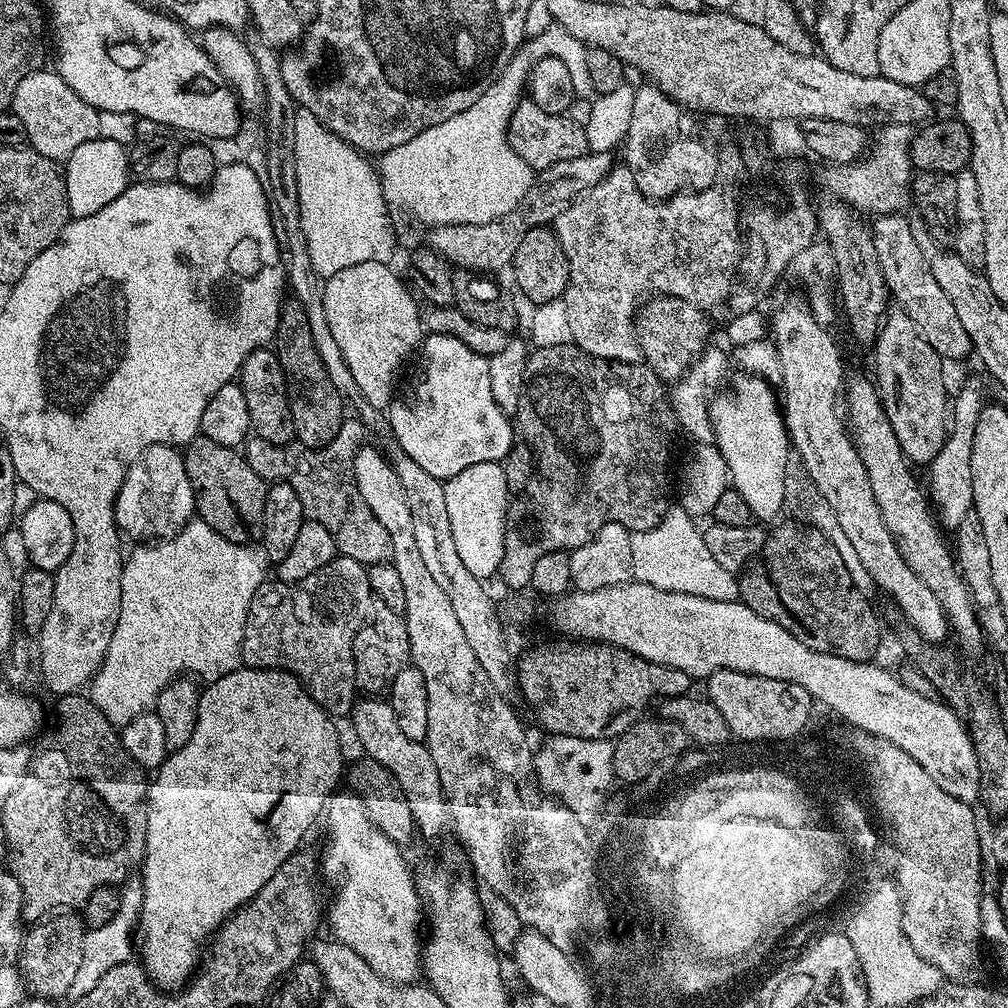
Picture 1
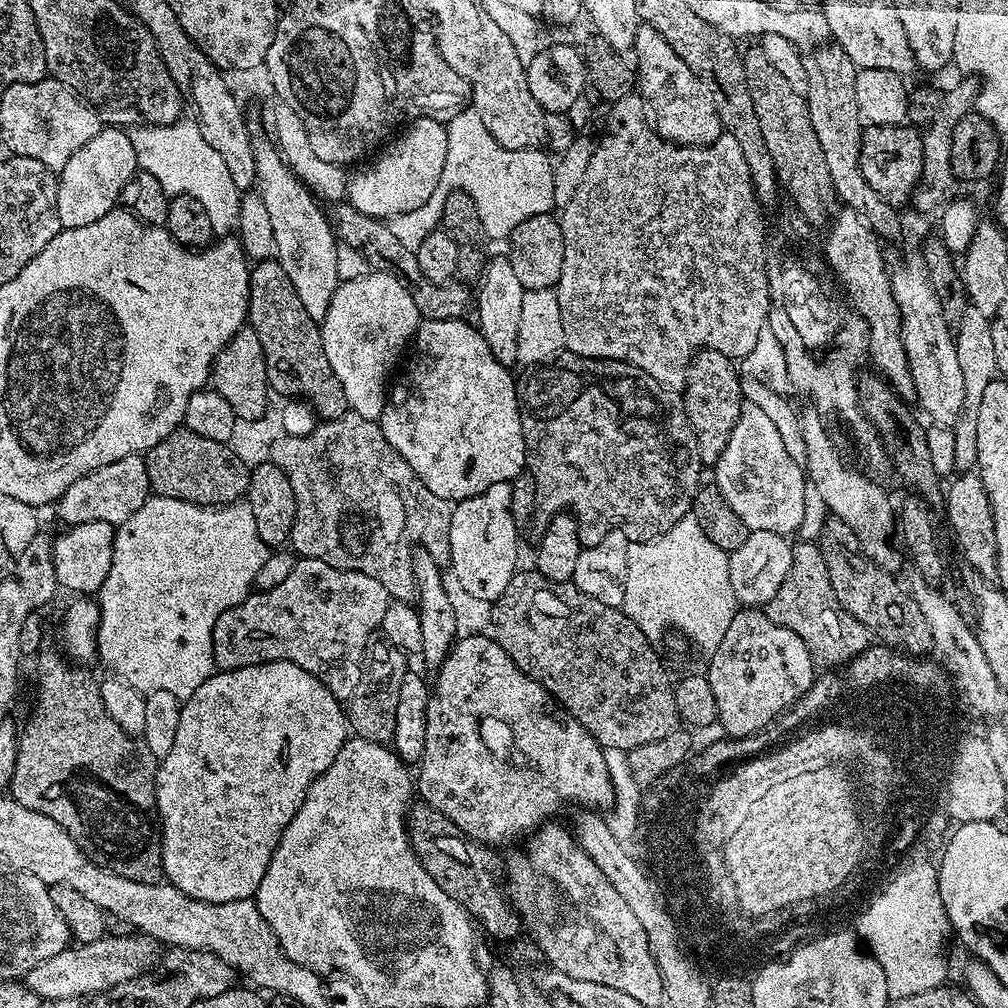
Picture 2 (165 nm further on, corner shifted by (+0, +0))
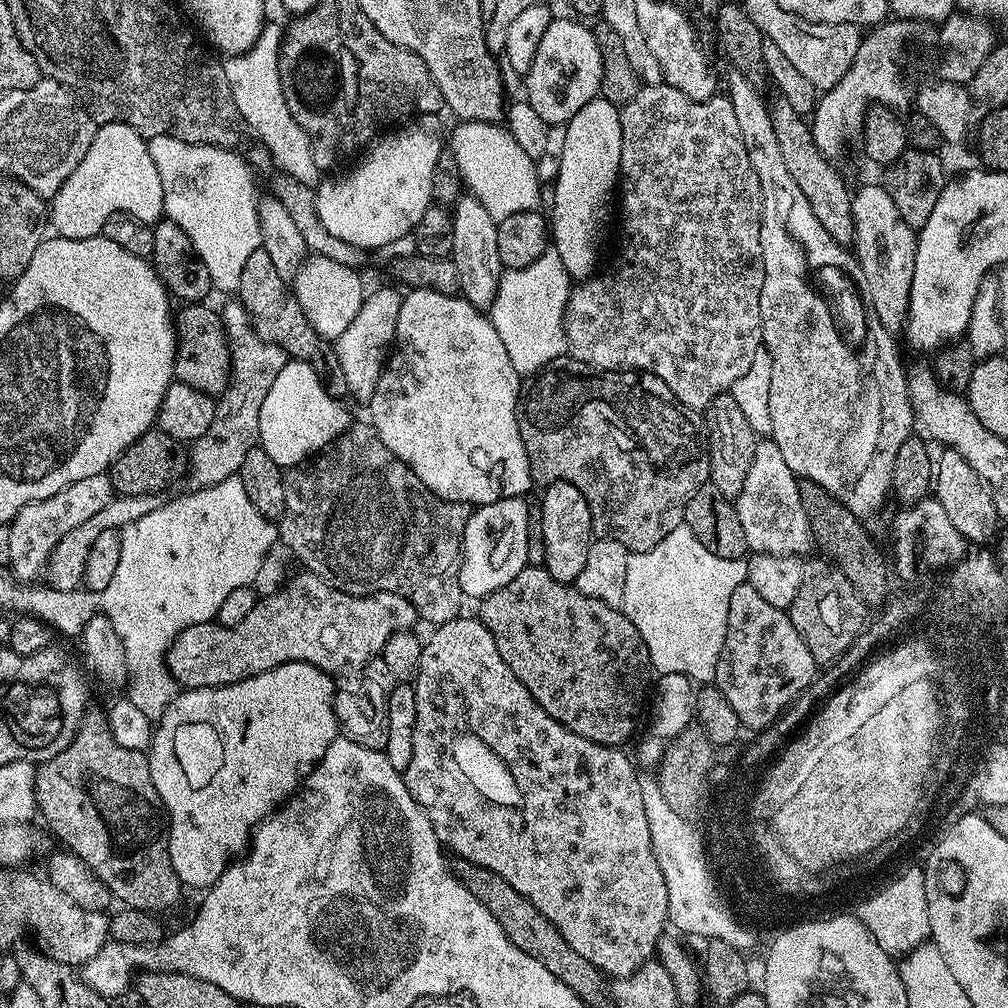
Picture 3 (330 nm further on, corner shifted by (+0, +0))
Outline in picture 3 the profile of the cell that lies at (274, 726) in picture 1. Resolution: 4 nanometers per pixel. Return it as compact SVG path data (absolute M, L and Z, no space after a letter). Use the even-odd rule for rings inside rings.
M286 662L274 666L257 676L239 680L217 688L190 688L181 691L172 705L160 715L152 733L152 746L147 749L150 778L154 778L154 786L162 798L164 808L168 812L168 849L170 862L178 874L181 885L207 890L218 882L218 878L226 871L234 858L249 847L252 833L256 827L272 815L293 792L303 785L304 780L316 769L316 763L326 754L330 742L338 735L338 695L336 696L337 681L326 675L318 666L310 666L306 662Z

